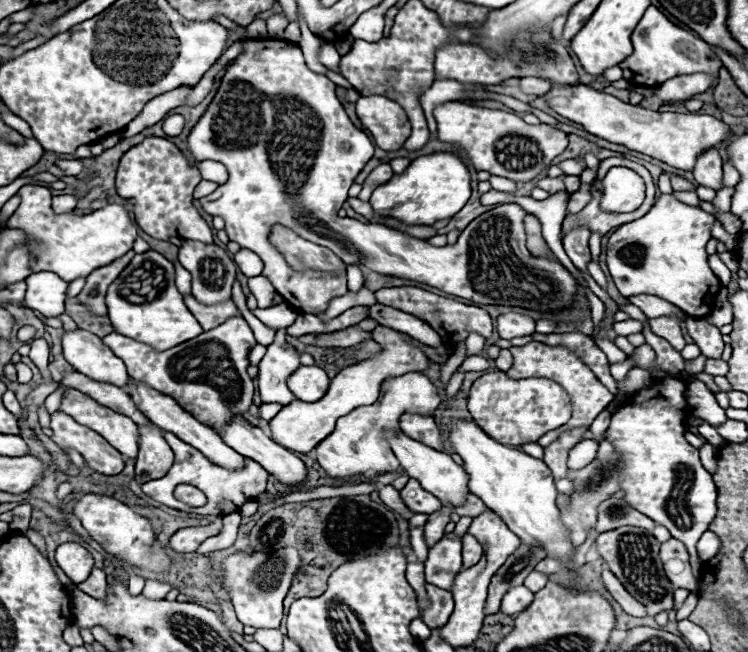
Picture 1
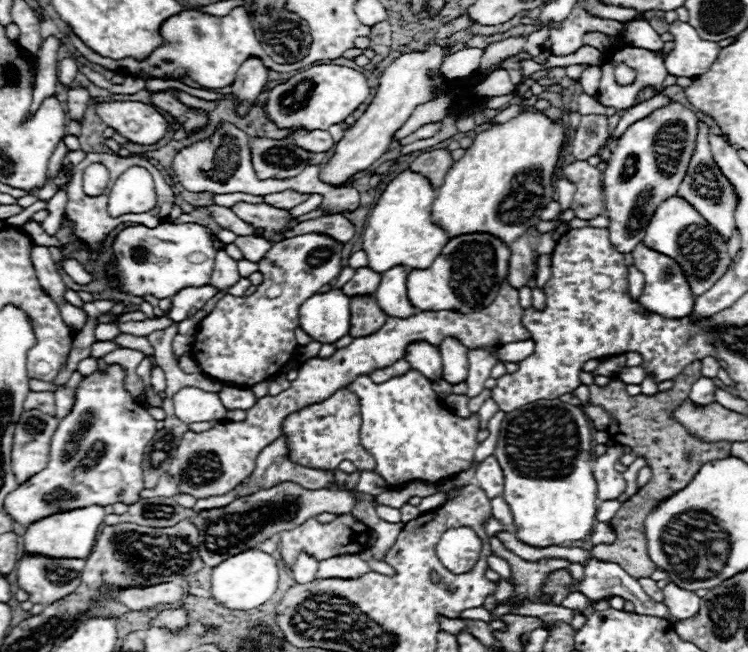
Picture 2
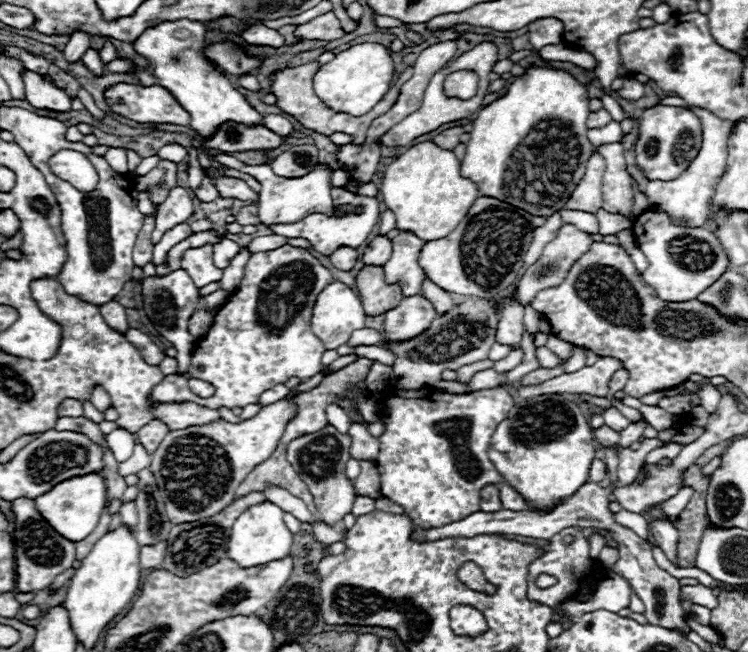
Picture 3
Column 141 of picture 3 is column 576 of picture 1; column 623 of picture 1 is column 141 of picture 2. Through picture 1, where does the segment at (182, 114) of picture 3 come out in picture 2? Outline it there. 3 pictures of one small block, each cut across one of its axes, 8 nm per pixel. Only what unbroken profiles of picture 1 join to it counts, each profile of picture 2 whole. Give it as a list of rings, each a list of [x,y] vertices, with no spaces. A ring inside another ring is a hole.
[[[112,100],[96,104],[100,120],[134,144],[156,144],[168,132],[166,116],[152,104]]]

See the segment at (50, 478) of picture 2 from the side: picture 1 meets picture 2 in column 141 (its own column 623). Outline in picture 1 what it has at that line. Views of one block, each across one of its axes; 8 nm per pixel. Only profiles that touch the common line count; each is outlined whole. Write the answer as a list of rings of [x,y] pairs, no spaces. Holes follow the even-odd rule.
[[[648,344],[638,346],[630,360],[636,368],[648,370],[650,374],[662,374],[662,378],[656,378],[656,384],[646,384],[636,390],[626,406],[612,416],[606,430],[606,440],[614,446],[622,464],[620,490],[624,490],[624,500],[632,508],[662,524],[676,540],[686,544],[694,576],[700,578],[702,560],[698,558],[696,542],[716,518],[716,484],[712,474],[700,464],[698,450],[684,440],[684,418],[690,412],[684,396],[686,382],[674,374],[664,374],[658,368],[656,354]],[[662,392],[672,392],[672,398],[666,398]]]

